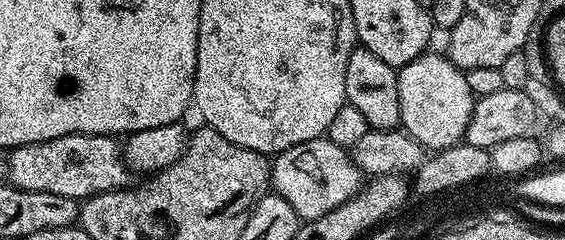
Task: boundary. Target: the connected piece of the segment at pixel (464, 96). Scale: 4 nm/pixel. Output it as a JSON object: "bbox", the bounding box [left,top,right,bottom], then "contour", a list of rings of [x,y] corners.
{"bbox":[398,52,474,152],"contour":[[[425,52],[415,58],[410,64],[399,67],[398,104],[400,105],[400,126],[404,133],[419,142],[421,146],[432,152],[449,150],[452,146],[459,146],[465,141],[468,125],[472,116],[474,96],[470,92],[468,75],[460,67],[454,65],[443,53],[432,54]]]}

